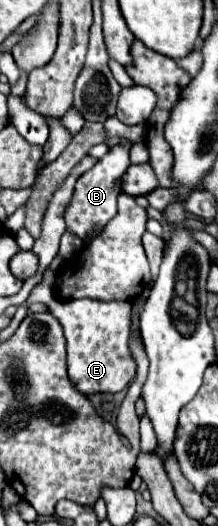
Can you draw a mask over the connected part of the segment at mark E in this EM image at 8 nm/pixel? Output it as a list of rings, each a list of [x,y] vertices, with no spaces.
[[[73,299],[57,301],[47,305],[49,313],[61,321],[67,339],[67,367],[69,379],[75,389],[83,395],[93,393],[117,393],[125,389],[135,377],[135,359],[129,347],[130,301],[95,301],[95,299]]]

